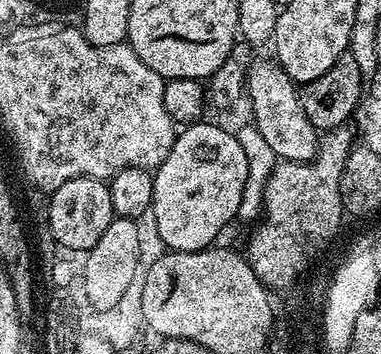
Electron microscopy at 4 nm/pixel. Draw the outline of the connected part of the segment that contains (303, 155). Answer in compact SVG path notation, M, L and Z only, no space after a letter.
M256 60L247 71L245 95L252 103L253 124L278 160L310 161L317 153L318 132L303 114L296 84L277 62L269 61Z

